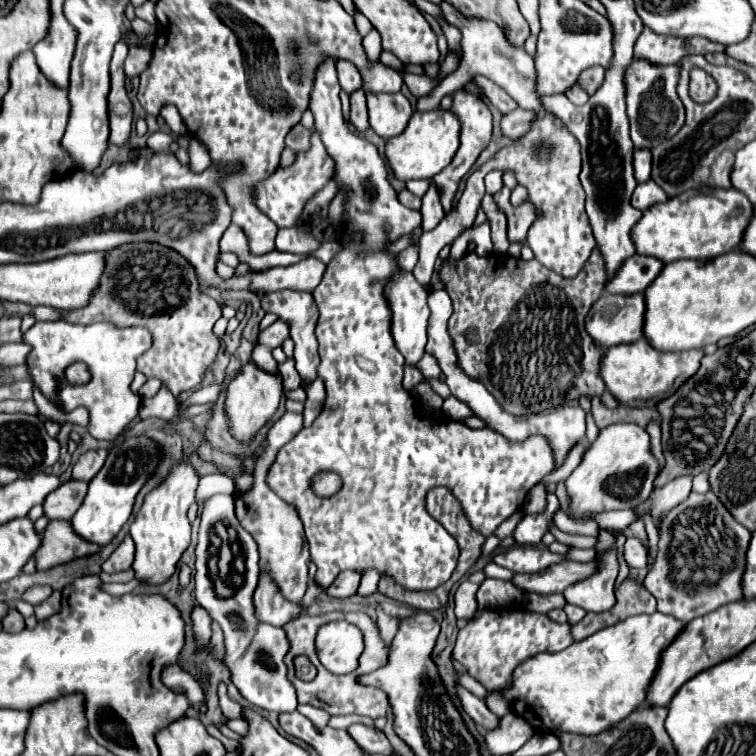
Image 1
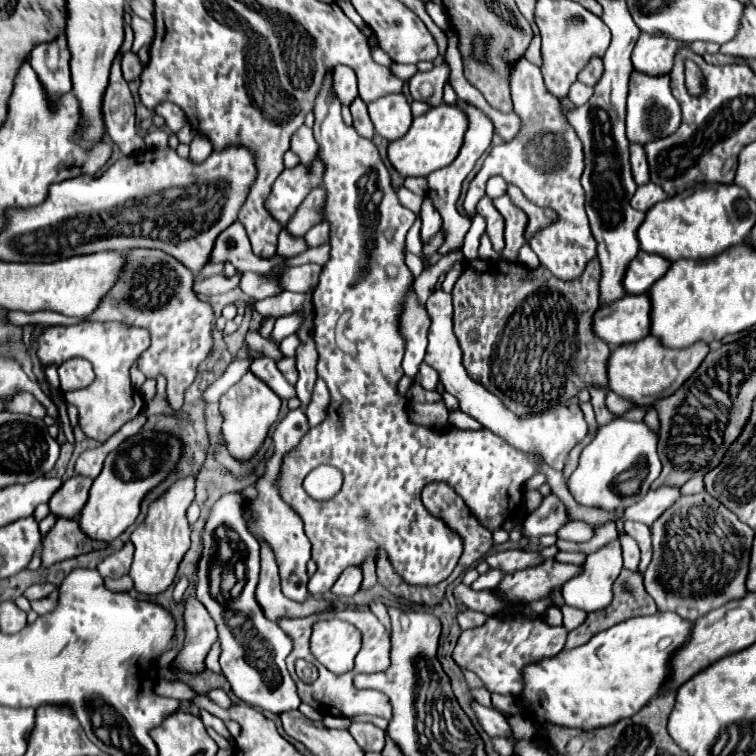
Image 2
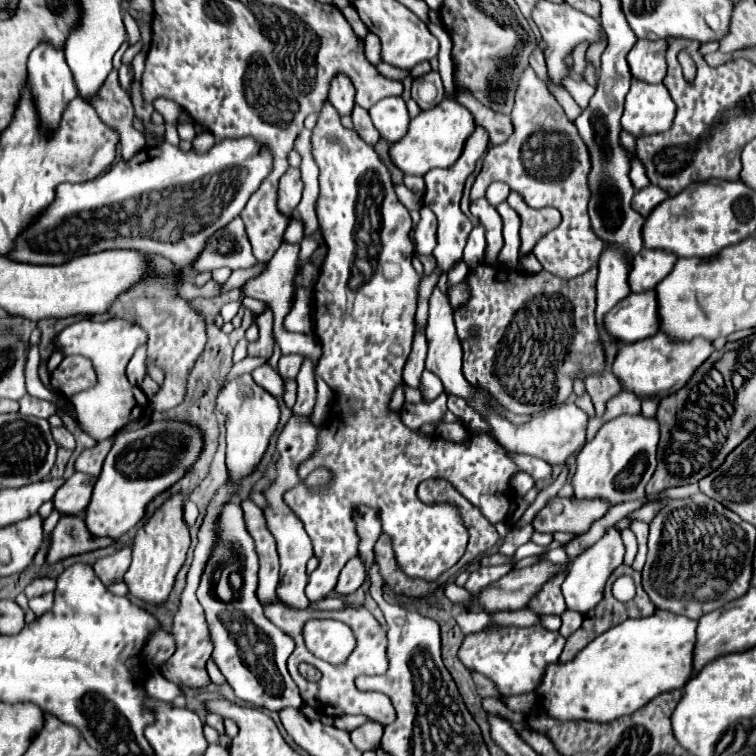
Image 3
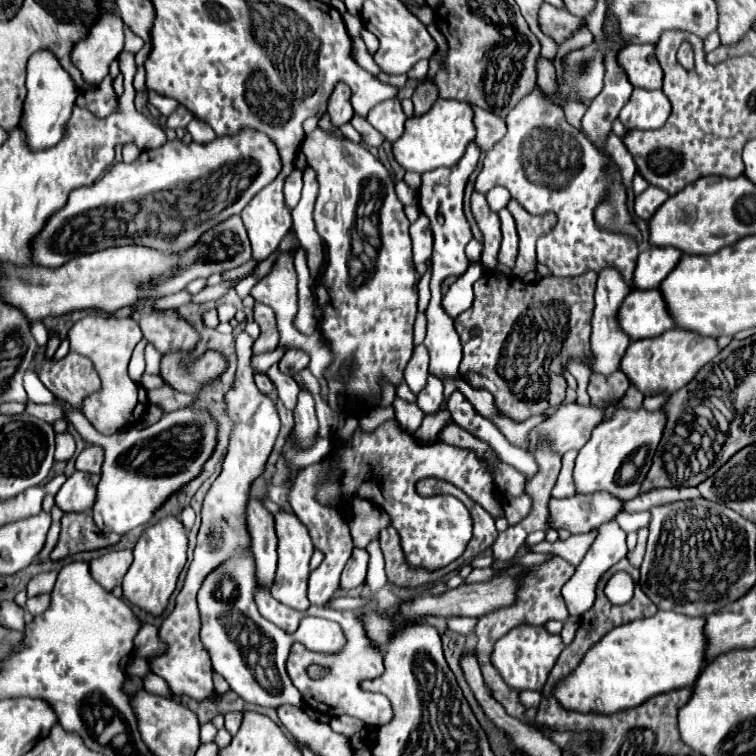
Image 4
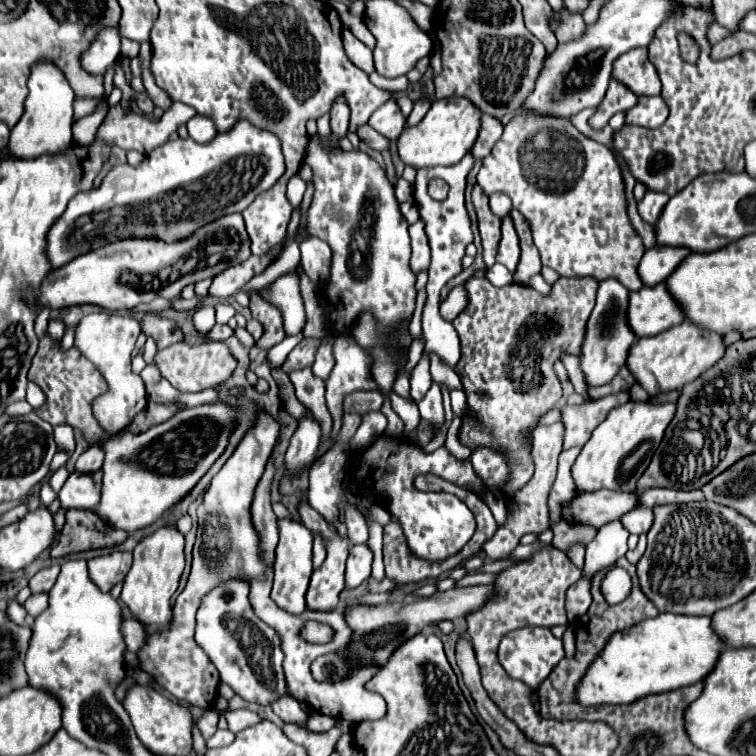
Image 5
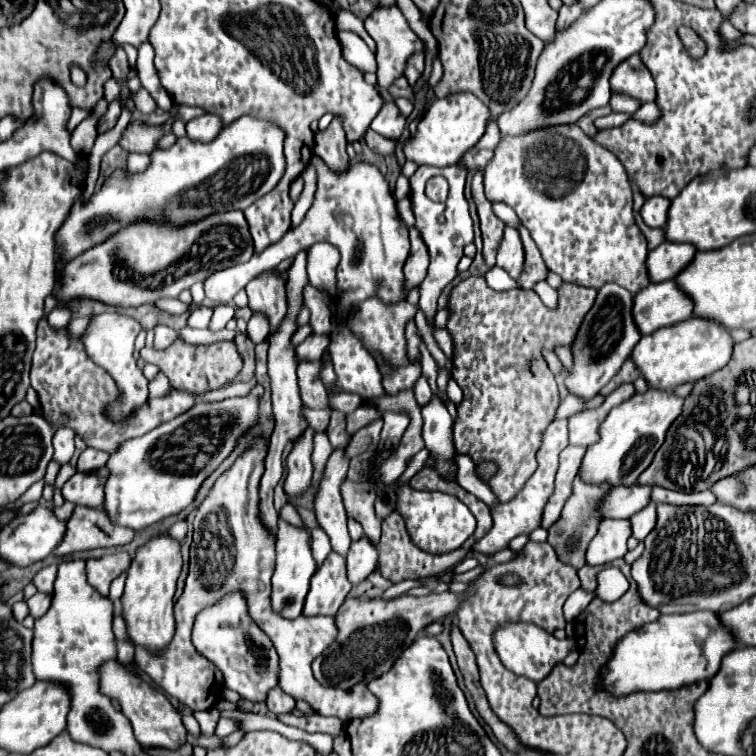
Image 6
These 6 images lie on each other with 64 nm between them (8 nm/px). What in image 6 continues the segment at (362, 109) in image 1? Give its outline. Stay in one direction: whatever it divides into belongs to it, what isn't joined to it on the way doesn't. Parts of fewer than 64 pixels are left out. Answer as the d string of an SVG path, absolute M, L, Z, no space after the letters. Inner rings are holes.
M368 128L364 134L364 140L368 144L368 148L372 148L374 152L378 152L383 156L386 154L394 154L394 146L396 146L396 140L390 140L384 138L380 134L376 134L372 129Z

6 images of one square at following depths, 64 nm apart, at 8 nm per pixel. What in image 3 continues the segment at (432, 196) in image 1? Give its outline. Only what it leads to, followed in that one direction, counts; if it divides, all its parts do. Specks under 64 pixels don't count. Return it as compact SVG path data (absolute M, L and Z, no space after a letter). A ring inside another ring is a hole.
M422 206L420 210L420 222L414 232L416 240L416 252L418 254L430 254L436 246L436 216L428 206Z

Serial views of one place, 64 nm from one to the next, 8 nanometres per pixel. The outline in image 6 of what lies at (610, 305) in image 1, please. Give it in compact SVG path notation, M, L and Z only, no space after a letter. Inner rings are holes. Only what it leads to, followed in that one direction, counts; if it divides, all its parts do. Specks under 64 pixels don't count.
M674 280L648 284L634 294L632 314L640 334L652 334L660 328L688 320L692 316L692 300L676 288Z

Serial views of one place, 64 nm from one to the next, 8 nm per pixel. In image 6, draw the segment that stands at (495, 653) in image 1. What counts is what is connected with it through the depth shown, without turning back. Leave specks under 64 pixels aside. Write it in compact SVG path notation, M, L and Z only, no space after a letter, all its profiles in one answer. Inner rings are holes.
M506 624L504 628L498 630L494 636L494 648L502 660L502 664L514 672L516 676L526 676L532 682L542 682L550 670L562 662L568 654L568 650L574 646L574 640L558 640L550 632L532 626L532 624Z

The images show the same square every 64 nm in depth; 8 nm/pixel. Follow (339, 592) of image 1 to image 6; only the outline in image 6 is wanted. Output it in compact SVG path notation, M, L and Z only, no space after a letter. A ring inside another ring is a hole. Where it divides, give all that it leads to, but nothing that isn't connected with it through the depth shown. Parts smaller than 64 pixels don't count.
M362 538L358 542L352 542L348 552L348 580L350 584L364 582L376 568L378 550L370 544L368 538Z

